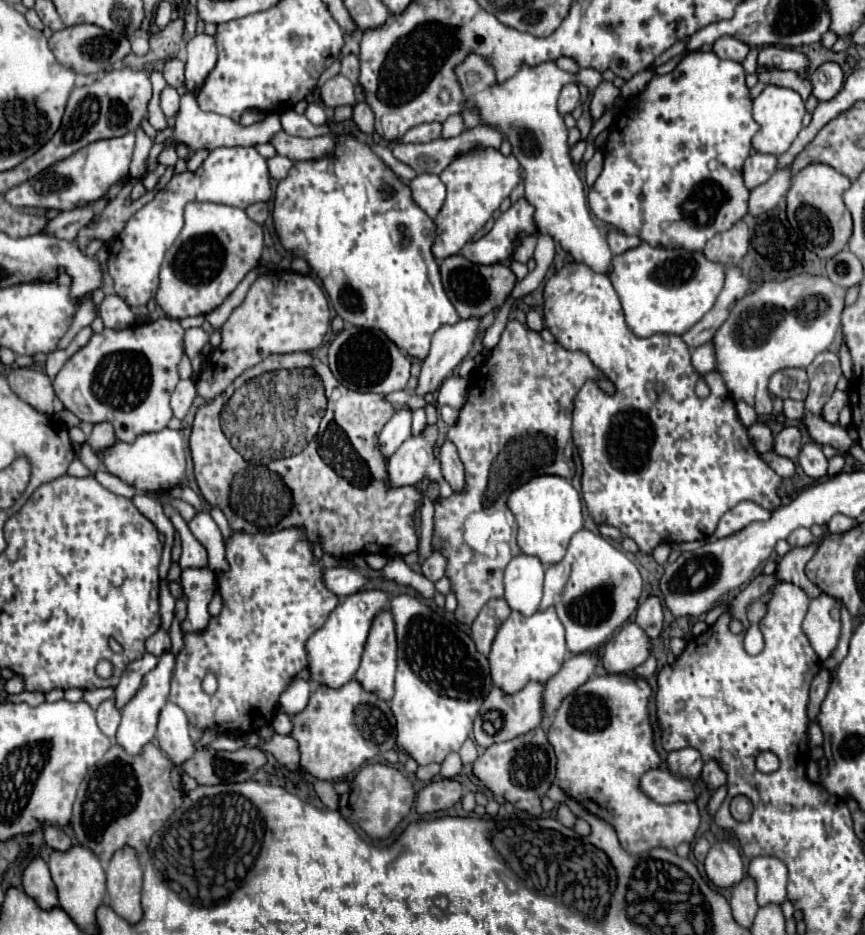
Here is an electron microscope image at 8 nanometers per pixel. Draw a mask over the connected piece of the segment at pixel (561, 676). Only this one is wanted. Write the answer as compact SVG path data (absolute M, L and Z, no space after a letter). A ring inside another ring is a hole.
M594 652L568 656L562 670L544 684L544 716L552 716L564 696L580 688L596 670L598 656Z

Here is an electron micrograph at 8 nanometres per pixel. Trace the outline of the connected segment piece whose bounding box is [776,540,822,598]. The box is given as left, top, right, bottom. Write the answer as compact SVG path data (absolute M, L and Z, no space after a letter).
M814 540L802 548L792 548L786 556L782 556L776 568L776 578L780 578L780 582L792 582L794 586L800 586L810 598L818 598L822 594L820 588L804 574L806 562L812 558L812 554L816 554L816 546L820 546L820 540Z

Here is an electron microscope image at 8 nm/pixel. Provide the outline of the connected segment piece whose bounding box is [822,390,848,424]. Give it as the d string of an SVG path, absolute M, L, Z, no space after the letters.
M836 390L836 392L830 396L830 400L826 402L824 410L822 410L824 420L828 420L828 422L836 424L838 414L840 414L840 410L842 410L844 406L848 406L848 394L846 394L844 390Z

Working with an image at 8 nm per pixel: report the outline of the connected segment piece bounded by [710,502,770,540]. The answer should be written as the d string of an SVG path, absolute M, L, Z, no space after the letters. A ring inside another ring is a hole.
M740 502L738 506L728 510L720 518L718 528L710 536L710 540L718 540L718 538L724 538L724 536L730 536L730 534L742 530L744 526L748 526L748 524L752 524L756 520L768 520L768 518L770 518L770 512L764 510L762 506L758 506L754 502Z

